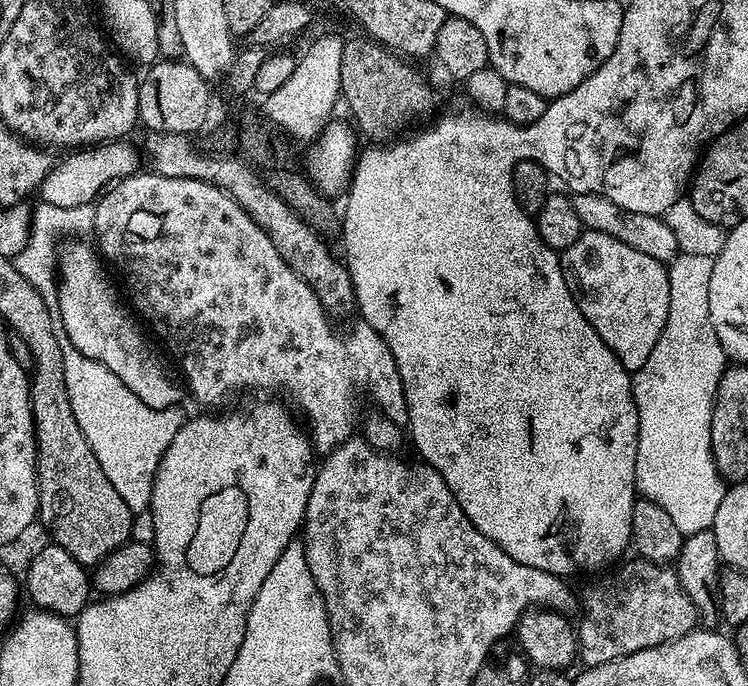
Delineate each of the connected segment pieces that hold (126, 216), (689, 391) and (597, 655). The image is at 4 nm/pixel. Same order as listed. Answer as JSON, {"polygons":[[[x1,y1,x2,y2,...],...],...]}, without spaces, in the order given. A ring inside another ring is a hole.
{"polygons":[[[144,170,139,174,113,183,95,201,92,227,101,257,113,269,116,267,120,271,120,276,124,279,125,286,128,287,129,297,127,296,127,299,130,301,131,307,139,313,142,320,142,315,144,315,143,323,153,333,156,331,160,335,159,343,169,353,171,353,170,351,176,352,177,361,175,360,175,363,182,373,182,380,187,391,198,403,208,407,205,409,219,409,216,408,219,404,226,403,235,392,240,392,243,388,261,388,264,392,285,392,290,399,296,400,297,406,304,411,304,416,308,419,306,428,310,433,312,447,320,454,331,452,342,441,349,439,355,433,352,432,355,428,357,431,356,399,359,396,369,396,376,403,373,405,384,415,389,416,394,423,401,426,407,425,406,394,402,386,402,378,398,374,398,366,394,362,394,354,390,354,390,346,386,346,384,339,362,319,357,319,356,325,349,332,339,332,334,325,328,324,332,322,330,322,328,311,322,306,322,302,318,302,318,294,314,294,314,290,310,290,310,286,306,286,306,282,302,278,298,278,298,274,294,274,294,270,290,270,290,266,286,266,286,262,282,262,282,254,278,254,278,250,274,250,274,242,270,242,266,230,262,230,262,226,258,226,258,222,254,222,254,218,250,218,250,214,246,214,246,210,242,210,242,206,238,206,238,202,234,202,234,198,230,198,230,194,218,190,218,186,190,178,166,178,156,175,151,170]],[[680,252,667,265,668,281,670,282,670,310,666,314,666,326,662,326,662,334,658,334,658,342,654,342,654,350,650,353,650,358,646,358,644,365,637,370,632,376,632,393,634,394,634,402,640,406,644,404,644,400,648,404,660,404,664,400,664,396,668,396,668,400,672,404,676,404,680,400,680,396,685,400,684,408,688,411,688,417,685,418,684,424,680,424,680,420,676,416,672,416,668,420,668,424,648,424,648,412,641,410,638,414,638,454,636,455,636,491,643,499,656,502,662,506,670,515,670,518,677,523,677,527,682,530,684,537,690,534,698,534,698,530,711,527,712,516,717,513,718,502,722,495,722,489,725,487,726,481,716,469,716,463,712,457,712,439,710,438,710,426,712,425,712,407,716,401,718,394,718,382,722,378,726,367,726,357,722,350,722,342,718,342,718,334,714,330,714,322,710,322,710,274,714,274,714,259,706,254,686,254]],[[639,558,625,559,619,566,613,567,601,580,596,580,593,584,588,584,584,588,584,593,579,593,578,596,578,612,580,608,580,621,575,621,574,627,576,629,576,646,578,649,578,660,581,665,593,668,594,666,602,666,606,662,614,662,618,658,622,658,626,654,634,654,638,650,646,650,658,646,662,642,670,642,682,638,686,633,693,631,697,627,698,617,696,614,696,607,694,602,690,602,690,598,686,594,686,590,682,590,682,582,678,582,678,574,675,567,666,564,655,564,649,560,642,560]]]}

